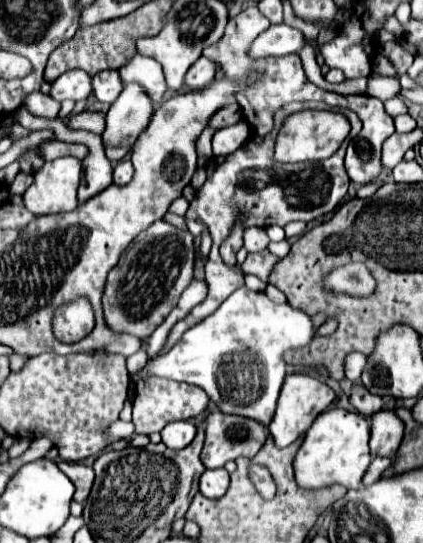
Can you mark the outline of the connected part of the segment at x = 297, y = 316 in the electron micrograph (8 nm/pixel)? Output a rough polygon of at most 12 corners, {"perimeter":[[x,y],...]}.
{"perimeter":[[239,288],[149,374],[269,426],[319,328]]}

